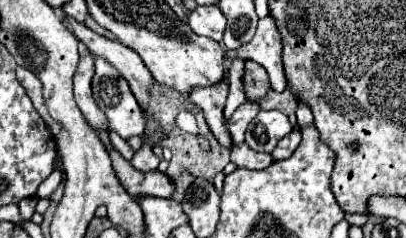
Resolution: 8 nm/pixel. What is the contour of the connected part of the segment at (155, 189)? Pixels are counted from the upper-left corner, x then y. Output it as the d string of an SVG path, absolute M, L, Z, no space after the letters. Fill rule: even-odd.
M109 133L99 135L101 141L105 143L111 161L113 161L113 169L117 173L117 177L121 179L121 185L129 191L129 195L133 195L135 199L141 195L157 195L157 197L171 197L175 191L175 183L171 181L171 177L158 169L143 173L138 171L129 164L127 159L123 159L109 143Z

